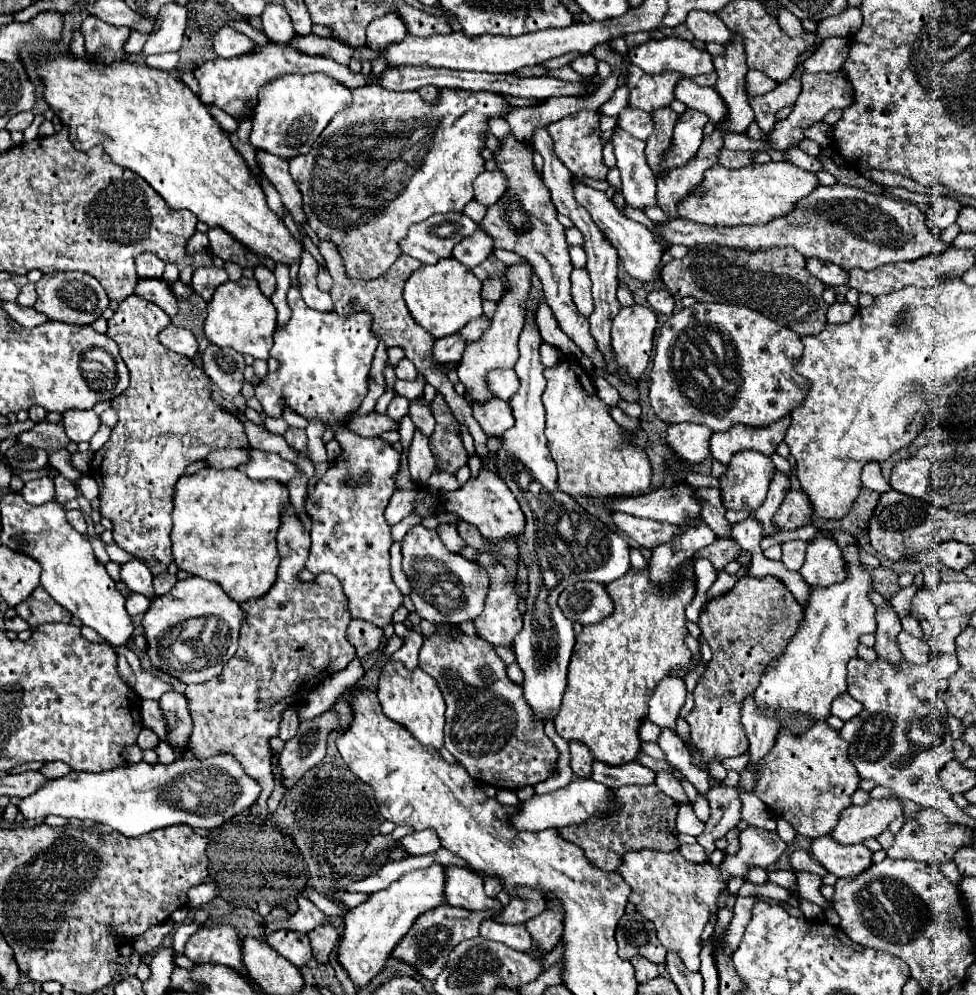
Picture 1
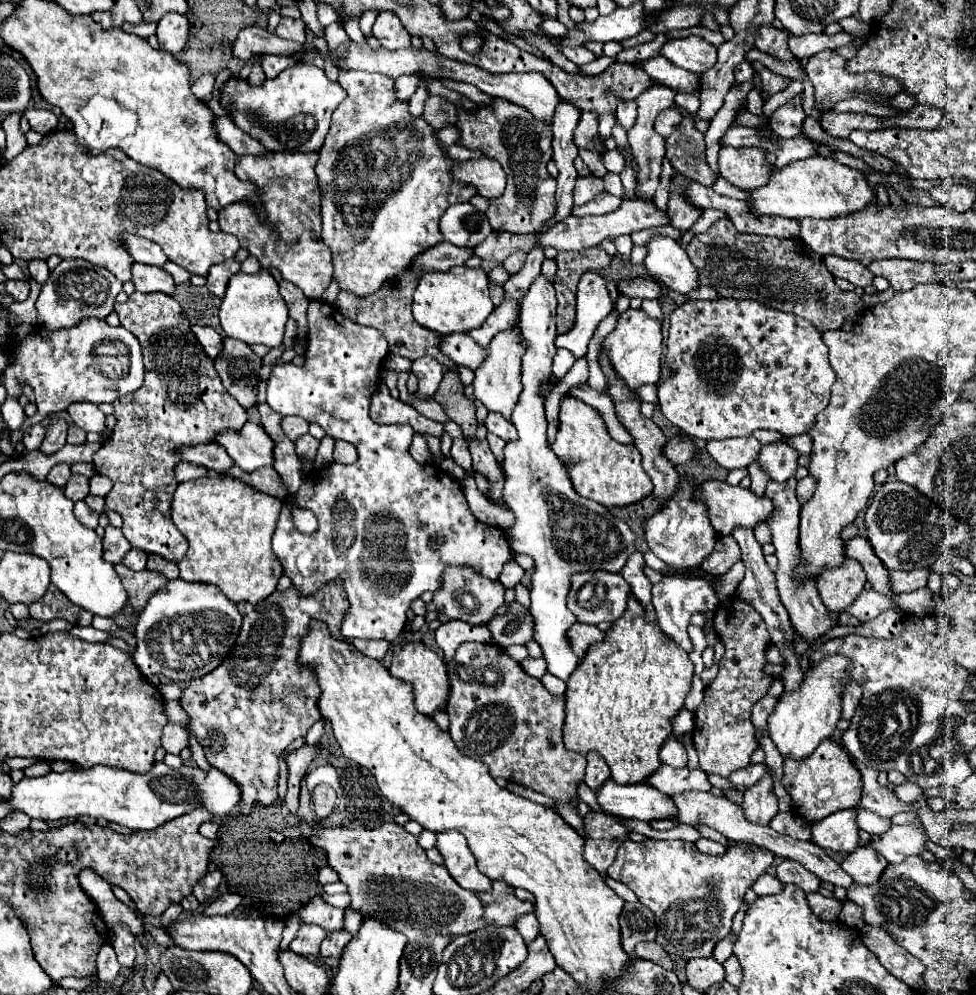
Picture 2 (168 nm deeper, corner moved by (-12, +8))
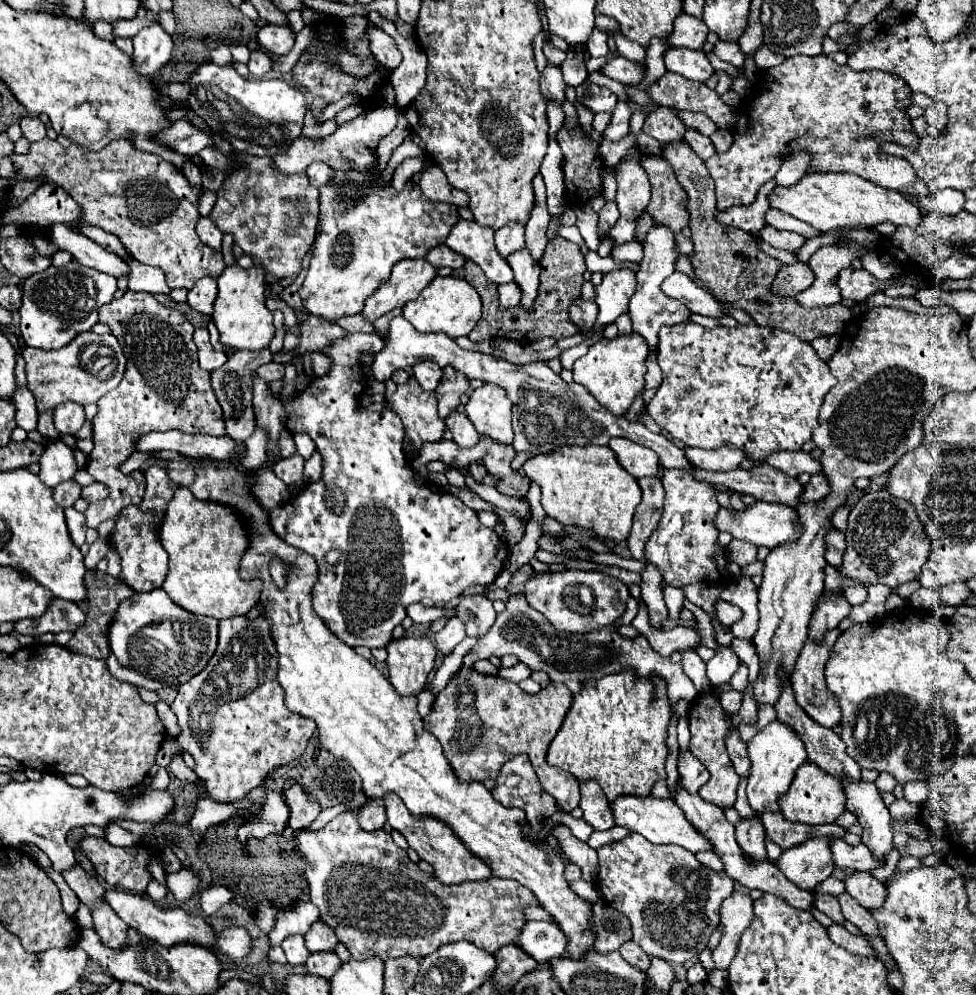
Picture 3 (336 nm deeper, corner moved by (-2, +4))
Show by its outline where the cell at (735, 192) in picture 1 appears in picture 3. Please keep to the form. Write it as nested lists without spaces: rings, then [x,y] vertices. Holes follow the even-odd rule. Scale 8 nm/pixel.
[[[812,173],[812,175],[804,175],[800,179],[800,183],[796,187],[784,189],[784,187],[776,187],[770,193],[770,207],[776,207],[780,211],[790,213],[792,217],[820,229],[822,233],[826,231],[834,231],[834,229],[852,229],[852,227],[876,227],[880,223],[892,223],[896,227],[918,227],[922,223],[922,213],[920,209],[906,199],[902,193],[892,191],[892,189],[884,189],[880,185],[874,185],[858,175],[850,175],[850,173]]]

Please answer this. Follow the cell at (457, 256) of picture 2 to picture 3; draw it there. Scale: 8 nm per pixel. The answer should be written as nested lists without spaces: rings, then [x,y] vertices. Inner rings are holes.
[[[404,259],[398,261],[398,265],[394,265],[390,279],[366,301],[364,309],[362,309],[362,317],[366,317],[366,321],[374,323],[378,317],[386,315],[388,311],[396,309],[396,307],[404,307],[408,301],[414,301],[420,291],[436,277],[436,267],[432,267],[428,261],[424,259]]]

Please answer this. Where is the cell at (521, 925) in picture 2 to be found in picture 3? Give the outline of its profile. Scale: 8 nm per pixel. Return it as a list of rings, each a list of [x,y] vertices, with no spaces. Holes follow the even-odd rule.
[[[528,921],[518,935],[516,943],[536,957],[538,963],[548,963],[552,957],[564,955],[566,949],[566,935],[562,935],[560,929],[556,929],[554,923],[546,921]]]

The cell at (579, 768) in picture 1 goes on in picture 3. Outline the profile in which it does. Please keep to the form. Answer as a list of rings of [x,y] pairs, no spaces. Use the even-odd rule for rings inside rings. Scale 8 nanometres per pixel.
[[[596,781],[582,783],[580,795],[582,795],[580,809],[584,811],[586,823],[590,823],[596,831],[606,831],[606,829],[612,829],[616,825],[610,803],[604,797],[604,793]]]

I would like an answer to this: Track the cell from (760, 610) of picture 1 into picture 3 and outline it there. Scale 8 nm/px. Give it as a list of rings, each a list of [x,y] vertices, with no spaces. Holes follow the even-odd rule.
[[[700,693],[692,707],[690,707],[690,733],[692,733],[692,739],[690,739],[690,753],[702,761],[706,765],[706,769],[710,771],[710,781],[698,791],[698,795],[710,803],[714,803],[716,807],[720,809],[728,809],[734,805],[736,801],[736,787],[738,787],[738,773],[734,771],[734,767],[730,765],[730,759],[726,755],[726,745],[724,745],[724,737],[728,731],[728,721],[726,721],[726,715],[720,707],[720,701],[714,693]]]

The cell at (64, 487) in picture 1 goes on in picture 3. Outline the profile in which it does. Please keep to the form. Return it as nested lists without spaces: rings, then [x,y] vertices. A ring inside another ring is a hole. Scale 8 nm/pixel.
[[[64,481],[58,487],[54,487],[54,499],[62,507],[72,507],[76,499],[80,499],[82,487],[76,481]]]

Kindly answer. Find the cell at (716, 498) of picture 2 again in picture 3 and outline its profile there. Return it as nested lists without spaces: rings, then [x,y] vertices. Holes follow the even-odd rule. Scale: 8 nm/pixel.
[[[756,501],[754,505],[746,507],[746,511],[734,511],[734,513],[722,507],[720,513],[716,515],[716,527],[718,531],[732,533],[732,537],[736,539],[744,539],[758,547],[768,547],[768,549],[776,549],[778,545],[792,543],[802,533],[802,525],[796,509],[790,509],[788,505],[780,505],[780,503],[766,503],[766,501]]]

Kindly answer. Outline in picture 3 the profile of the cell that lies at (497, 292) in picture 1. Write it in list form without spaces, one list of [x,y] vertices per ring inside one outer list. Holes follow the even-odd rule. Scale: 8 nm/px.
[[[516,221],[506,225],[504,229],[496,231],[496,247],[502,257],[508,257],[510,253],[524,247],[524,225],[518,225]]]

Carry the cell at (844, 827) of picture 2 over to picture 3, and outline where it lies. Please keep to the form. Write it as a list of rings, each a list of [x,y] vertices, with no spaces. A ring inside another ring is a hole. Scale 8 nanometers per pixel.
[[[816,837],[806,841],[804,845],[782,851],[778,861],[774,863],[788,881],[796,887],[814,891],[826,877],[830,877],[834,863],[830,859],[830,837]]]

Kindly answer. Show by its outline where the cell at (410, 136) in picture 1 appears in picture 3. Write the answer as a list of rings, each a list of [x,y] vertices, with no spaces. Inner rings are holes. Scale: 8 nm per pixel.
[[[374,169],[370,173],[336,171],[320,189],[322,231],[316,237],[316,251],[298,293],[304,309],[328,323],[360,313],[364,301],[388,281],[394,263],[426,257],[430,249],[446,241],[452,225],[458,223],[458,209],[454,205],[428,201],[418,185],[408,183],[400,193],[392,185],[376,189],[378,181],[364,189],[352,185],[366,181],[372,173]]]

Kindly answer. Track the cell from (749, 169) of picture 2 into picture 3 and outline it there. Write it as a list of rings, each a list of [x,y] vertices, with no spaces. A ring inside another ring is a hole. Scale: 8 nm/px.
[[[794,55],[786,59],[782,65],[772,69],[760,71],[750,95],[744,99],[744,105],[739,108],[740,118],[735,126],[734,143],[732,147],[722,153],[714,155],[706,161],[706,167],[716,183],[716,207],[718,211],[726,211],[734,205],[752,205],[756,201],[758,189],[774,179],[782,163],[800,151],[810,153],[810,165],[806,173],[820,173],[820,171],[844,171],[860,175],[880,187],[894,189],[902,195],[910,197],[926,197],[926,185],[918,185],[918,177],[912,165],[906,159],[880,151],[880,145],[886,141],[898,143],[902,147],[916,149],[920,137],[912,131],[912,123],[908,117],[910,101],[910,87],[896,75],[884,71],[852,71],[848,65],[838,65],[826,55],[806,57]]]

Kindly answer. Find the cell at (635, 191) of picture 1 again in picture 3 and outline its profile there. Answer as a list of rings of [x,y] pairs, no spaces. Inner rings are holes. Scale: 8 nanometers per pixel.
[[[582,83],[576,87],[576,95],[578,95],[578,101],[582,101],[586,107],[590,107],[594,113],[600,113],[600,111],[612,111],[618,97],[606,89],[606,87],[598,87],[598,85],[592,85],[592,83]]]

